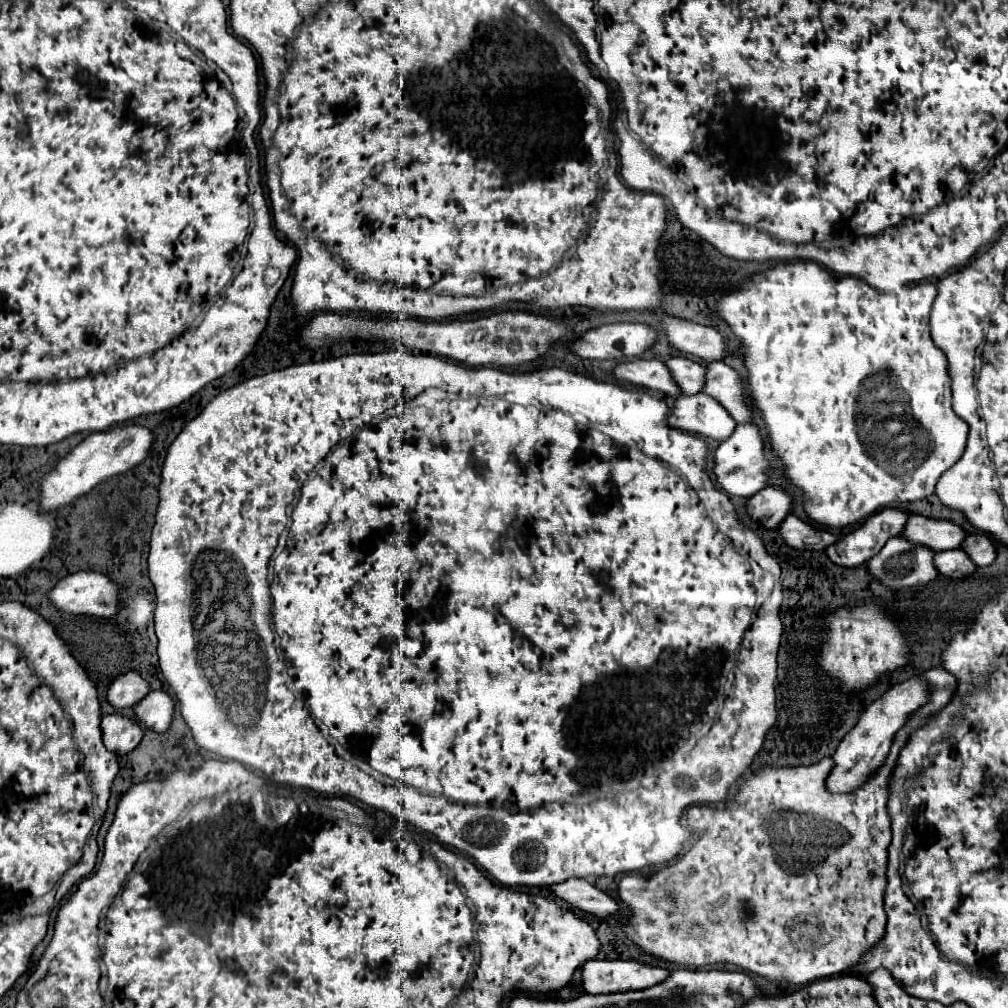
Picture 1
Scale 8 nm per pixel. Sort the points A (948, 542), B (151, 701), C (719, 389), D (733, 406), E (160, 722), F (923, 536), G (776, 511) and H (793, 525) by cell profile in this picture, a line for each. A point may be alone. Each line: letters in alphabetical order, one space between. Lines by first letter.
A F
B E
C D
G
H

